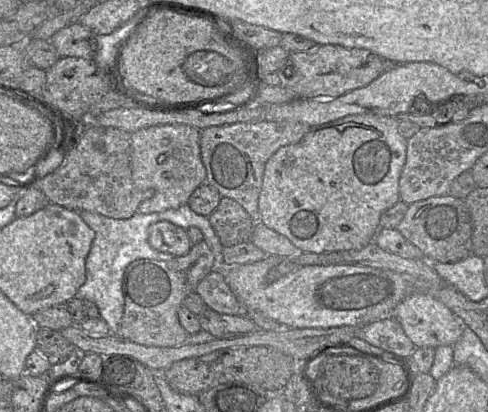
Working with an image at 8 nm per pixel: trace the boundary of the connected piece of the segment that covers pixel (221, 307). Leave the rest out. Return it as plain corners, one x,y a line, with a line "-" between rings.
212,270
200,280
195,288
207,308
220,315
241,315
242,306
229,288
224,272

